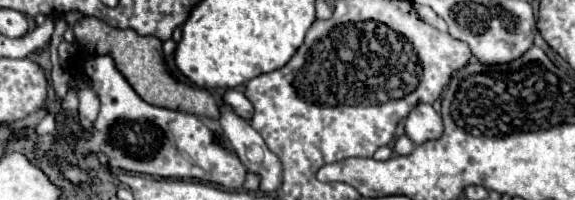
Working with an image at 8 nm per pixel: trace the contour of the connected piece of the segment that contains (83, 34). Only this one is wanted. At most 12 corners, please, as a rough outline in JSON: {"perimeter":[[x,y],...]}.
{"perimeter":[[93,16],[73,26],[87,56],[109,54],[153,106],[219,118],[215,98],[173,80],[161,40],[109,28]]}

